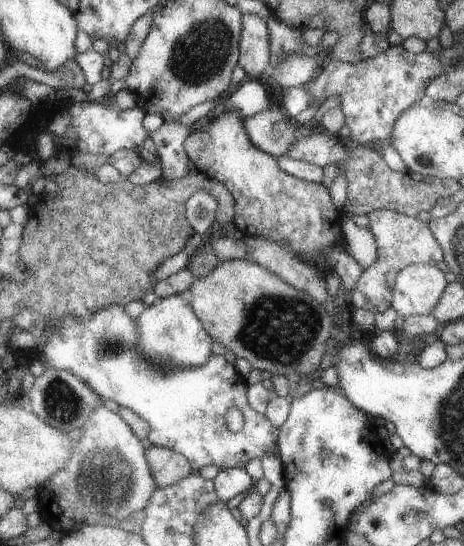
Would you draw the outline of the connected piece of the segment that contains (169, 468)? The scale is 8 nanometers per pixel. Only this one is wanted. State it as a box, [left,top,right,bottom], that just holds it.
[144,445,191,489]

